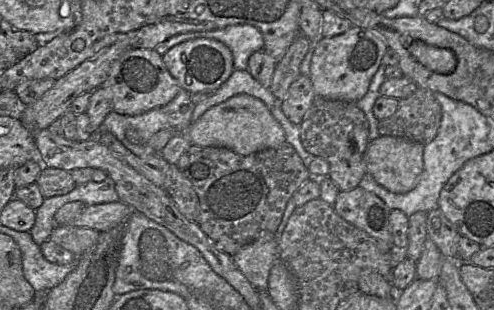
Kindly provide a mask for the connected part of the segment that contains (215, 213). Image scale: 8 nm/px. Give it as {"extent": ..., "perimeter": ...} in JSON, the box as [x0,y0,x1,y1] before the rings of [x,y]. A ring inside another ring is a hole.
{"extent":[176,142,311,256],"perimeter":[[[287,142],[277,148],[261,150],[250,155],[240,155],[224,147],[200,147],[192,144],[181,155],[176,165],[190,180],[198,195],[199,213],[196,223],[218,250],[230,256],[264,234],[275,234],[287,202],[311,177],[295,149]]]}

